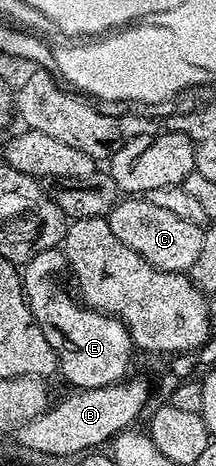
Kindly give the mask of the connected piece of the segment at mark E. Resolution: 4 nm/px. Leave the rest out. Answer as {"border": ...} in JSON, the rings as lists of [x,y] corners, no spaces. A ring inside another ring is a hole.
{"border":[[[52,247],[39,253],[30,263],[24,264],[23,282],[25,296],[33,320],[43,329],[47,345],[55,349],[60,374],[73,389],[95,390],[120,383],[126,378],[129,358],[135,355],[129,328],[115,315],[107,315],[82,305],[57,284],[57,274],[65,271],[67,262],[58,248]]]}

